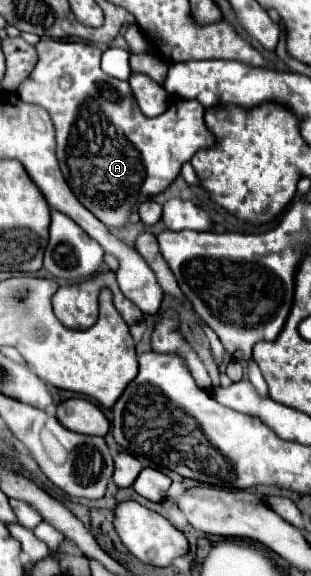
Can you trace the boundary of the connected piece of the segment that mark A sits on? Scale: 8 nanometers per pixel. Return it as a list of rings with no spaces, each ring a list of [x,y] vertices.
[[[43,39],[37,45],[39,61],[31,75],[19,85],[17,93],[23,101],[41,105],[49,111],[55,123],[57,135],[57,159],[61,171],[75,193],[75,197],[107,227],[123,227],[127,223],[140,221],[135,211],[135,201],[153,197],[167,189],[181,173],[183,163],[199,149],[209,149],[215,145],[215,137],[205,125],[205,109],[195,99],[179,99],[169,105],[169,109],[159,117],[145,117],[133,97],[127,81],[117,81],[103,73],[101,51],[83,41],[57,41]]]

